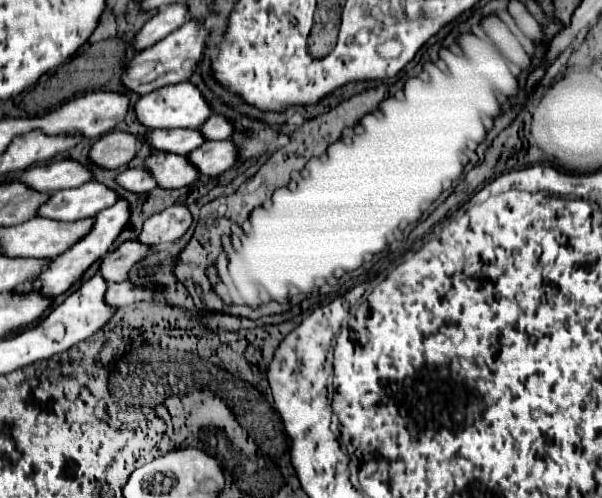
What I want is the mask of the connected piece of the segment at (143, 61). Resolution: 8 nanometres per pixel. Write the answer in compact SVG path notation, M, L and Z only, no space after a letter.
M188 20L184 22L178 30L174 30L172 34L168 34L164 40L160 40L158 44L138 52L130 64L128 64L128 72L126 76L122 76L122 82L126 88L138 92L138 94L148 94L160 86L166 84L174 84L174 82L184 82L190 80L194 68L198 66L202 52L206 48L206 40L208 40L208 28L206 24L198 22L198 20Z

